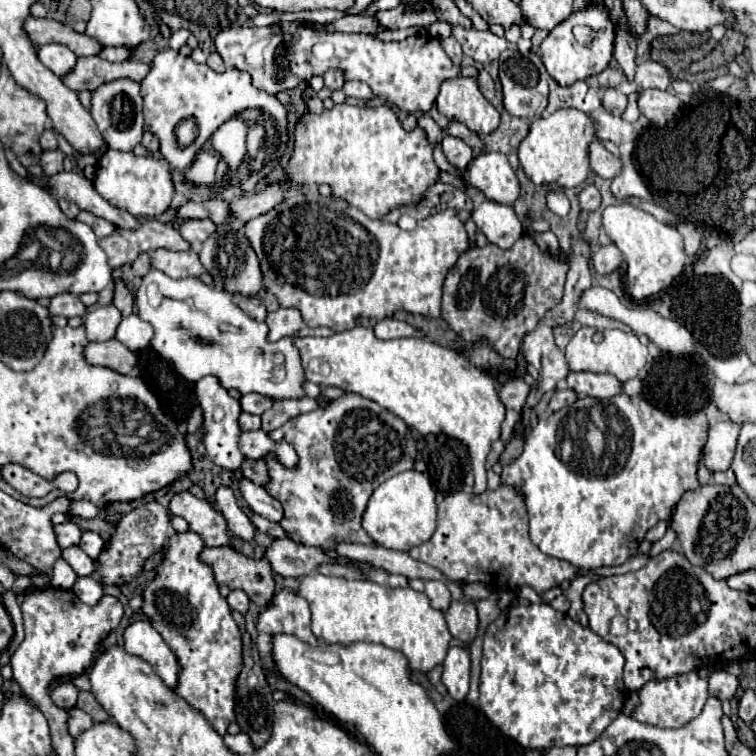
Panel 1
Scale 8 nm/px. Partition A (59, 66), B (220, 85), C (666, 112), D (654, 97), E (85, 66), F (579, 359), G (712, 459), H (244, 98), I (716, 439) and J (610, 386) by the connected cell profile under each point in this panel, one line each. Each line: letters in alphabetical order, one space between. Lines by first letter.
A
B H
C D
E
F
G I
J

